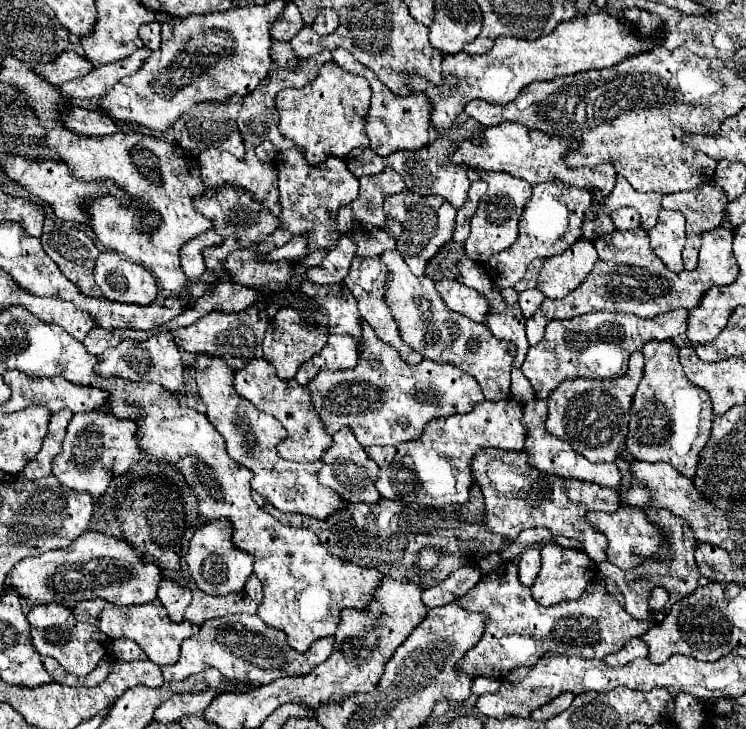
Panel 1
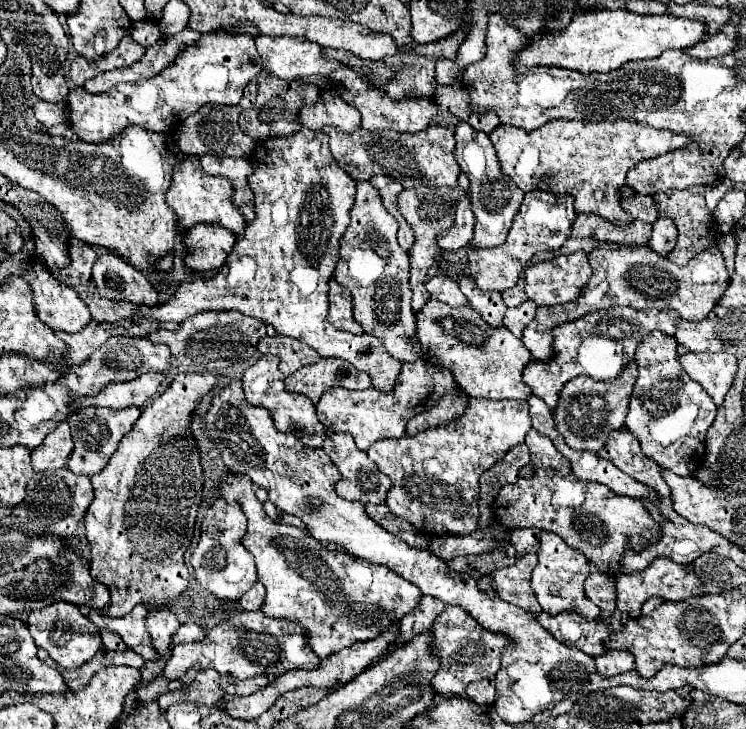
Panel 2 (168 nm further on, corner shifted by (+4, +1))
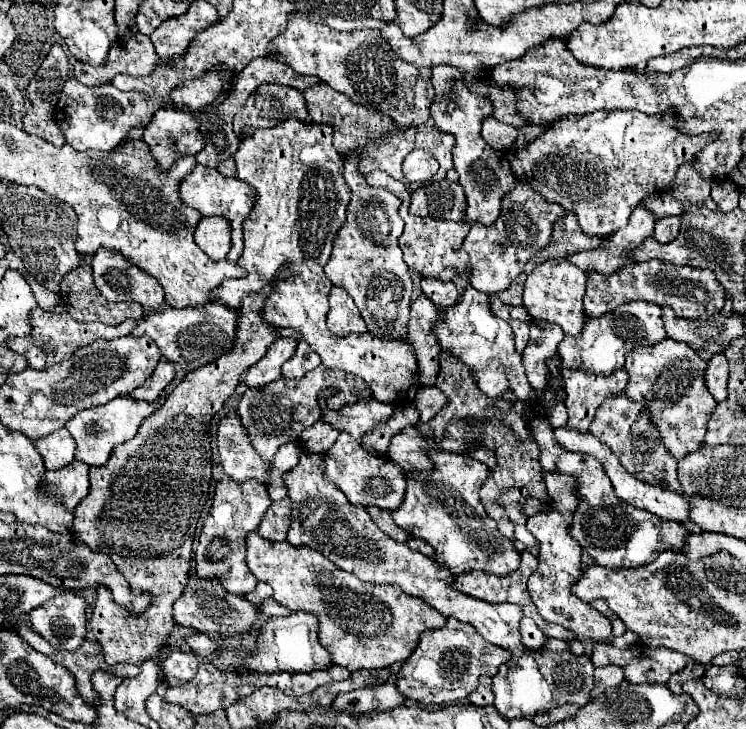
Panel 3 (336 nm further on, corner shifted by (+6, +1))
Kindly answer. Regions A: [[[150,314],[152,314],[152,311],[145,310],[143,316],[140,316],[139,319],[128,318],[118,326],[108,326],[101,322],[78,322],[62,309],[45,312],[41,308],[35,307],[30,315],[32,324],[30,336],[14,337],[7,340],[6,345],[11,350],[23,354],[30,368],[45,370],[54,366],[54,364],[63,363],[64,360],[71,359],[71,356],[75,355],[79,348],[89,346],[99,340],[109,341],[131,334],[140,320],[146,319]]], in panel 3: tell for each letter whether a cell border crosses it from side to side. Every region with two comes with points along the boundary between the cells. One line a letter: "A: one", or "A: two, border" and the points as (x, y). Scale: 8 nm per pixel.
A: one

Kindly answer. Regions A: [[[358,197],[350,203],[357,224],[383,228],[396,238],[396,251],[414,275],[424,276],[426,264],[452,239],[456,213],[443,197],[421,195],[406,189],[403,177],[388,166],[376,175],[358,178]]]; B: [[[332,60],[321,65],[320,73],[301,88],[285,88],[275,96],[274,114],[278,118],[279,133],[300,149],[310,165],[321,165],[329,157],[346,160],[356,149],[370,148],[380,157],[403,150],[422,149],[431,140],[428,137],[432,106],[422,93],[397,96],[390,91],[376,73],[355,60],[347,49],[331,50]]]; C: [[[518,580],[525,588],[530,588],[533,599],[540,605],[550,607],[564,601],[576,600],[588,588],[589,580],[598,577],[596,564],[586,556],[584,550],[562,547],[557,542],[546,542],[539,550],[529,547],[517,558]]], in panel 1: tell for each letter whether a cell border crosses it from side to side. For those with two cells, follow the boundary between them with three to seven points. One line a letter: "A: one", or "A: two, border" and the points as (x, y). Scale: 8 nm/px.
A: two, border (405, 189), (389, 194), (382, 203), (384, 215), (401, 226), (401, 233), (397, 239)
B: two, border (331, 60), (346, 71), (362, 76), (369, 83), (371, 94), (363, 124), (370, 147)
C: two, border (540, 550), (539, 570), (530, 588)

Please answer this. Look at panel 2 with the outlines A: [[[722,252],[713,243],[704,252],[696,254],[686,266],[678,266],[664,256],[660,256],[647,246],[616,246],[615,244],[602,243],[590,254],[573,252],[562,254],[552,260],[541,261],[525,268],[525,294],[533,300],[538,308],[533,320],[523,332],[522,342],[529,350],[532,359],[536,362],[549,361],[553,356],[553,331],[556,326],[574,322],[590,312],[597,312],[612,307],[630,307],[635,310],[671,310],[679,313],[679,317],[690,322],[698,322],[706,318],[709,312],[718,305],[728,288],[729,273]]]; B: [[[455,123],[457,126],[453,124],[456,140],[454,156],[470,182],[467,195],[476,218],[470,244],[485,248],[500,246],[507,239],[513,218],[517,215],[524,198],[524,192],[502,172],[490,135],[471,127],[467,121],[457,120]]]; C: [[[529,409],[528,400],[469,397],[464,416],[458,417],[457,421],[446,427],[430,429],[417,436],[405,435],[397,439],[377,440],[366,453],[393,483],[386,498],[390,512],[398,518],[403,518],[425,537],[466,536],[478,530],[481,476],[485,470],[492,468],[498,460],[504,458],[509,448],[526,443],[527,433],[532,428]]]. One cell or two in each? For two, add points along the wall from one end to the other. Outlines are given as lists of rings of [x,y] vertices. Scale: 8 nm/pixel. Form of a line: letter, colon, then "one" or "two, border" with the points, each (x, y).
A: two, border (588, 254), (587, 260), (591, 272), (579, 294), (572, 301), (538, 307)
B: one
C: one

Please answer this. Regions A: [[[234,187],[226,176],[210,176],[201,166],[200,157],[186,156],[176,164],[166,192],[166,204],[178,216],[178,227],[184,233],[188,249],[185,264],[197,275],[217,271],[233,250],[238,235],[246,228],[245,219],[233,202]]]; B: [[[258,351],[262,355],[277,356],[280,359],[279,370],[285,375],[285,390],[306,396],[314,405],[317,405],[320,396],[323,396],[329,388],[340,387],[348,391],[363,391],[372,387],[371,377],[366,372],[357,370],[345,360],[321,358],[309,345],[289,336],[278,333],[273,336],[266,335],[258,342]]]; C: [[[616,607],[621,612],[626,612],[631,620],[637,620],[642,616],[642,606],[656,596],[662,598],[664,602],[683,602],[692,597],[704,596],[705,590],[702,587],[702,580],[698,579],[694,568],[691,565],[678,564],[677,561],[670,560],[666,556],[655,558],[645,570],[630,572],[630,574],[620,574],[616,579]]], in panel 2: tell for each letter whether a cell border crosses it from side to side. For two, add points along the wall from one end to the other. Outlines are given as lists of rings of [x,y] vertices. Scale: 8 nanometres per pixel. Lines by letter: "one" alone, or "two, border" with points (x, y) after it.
A: two, border (183, 232), (195, 223), (208, 222), (220, 224), (228, 228), (236, 236)
B: two, border (321, 359), (314, 363), (303, 365), (285, 377)
C: one

